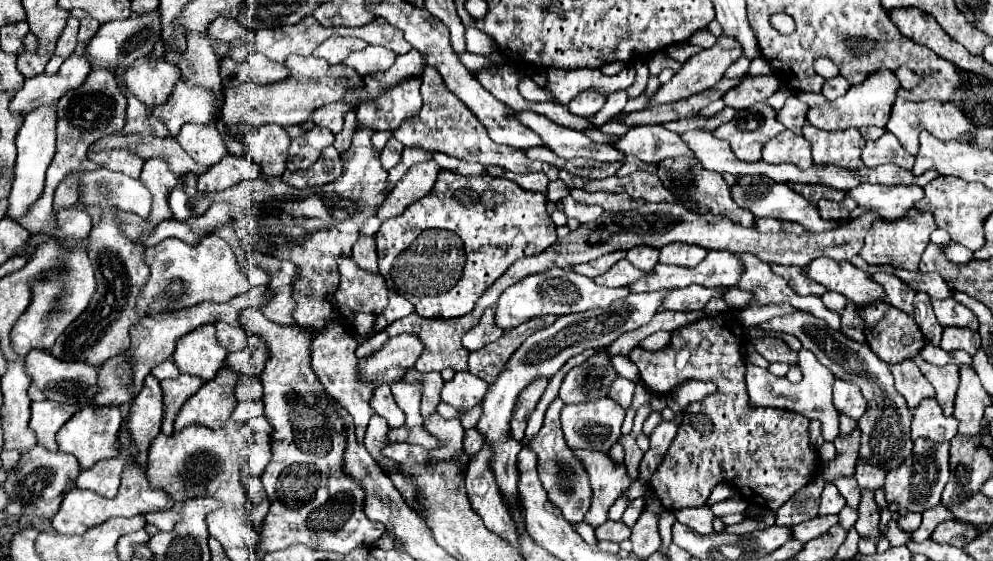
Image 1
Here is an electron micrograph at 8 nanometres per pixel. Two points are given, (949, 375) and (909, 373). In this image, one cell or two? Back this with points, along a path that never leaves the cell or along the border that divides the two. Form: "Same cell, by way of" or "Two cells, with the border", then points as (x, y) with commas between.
Two cells, with the border (914, 359), (923, 376), (932, 384), (935, 397)

